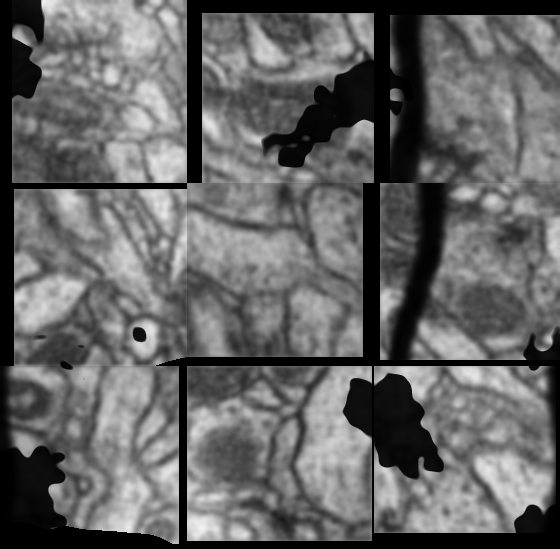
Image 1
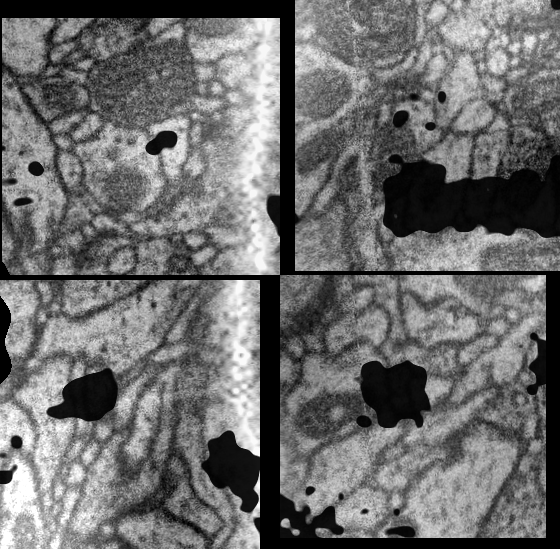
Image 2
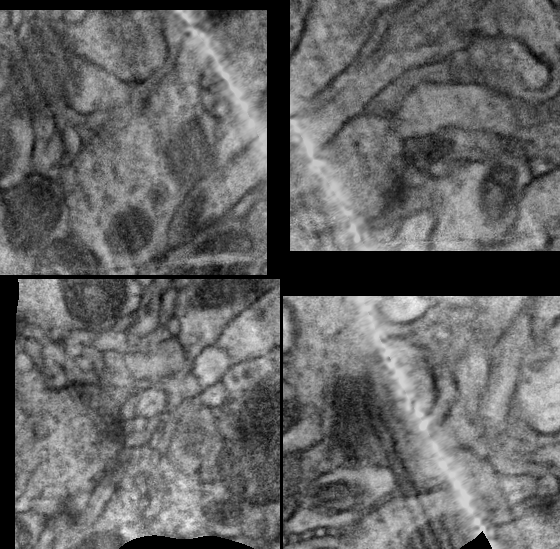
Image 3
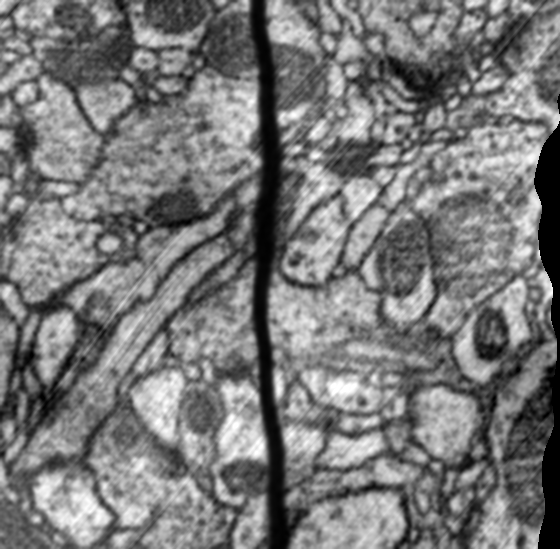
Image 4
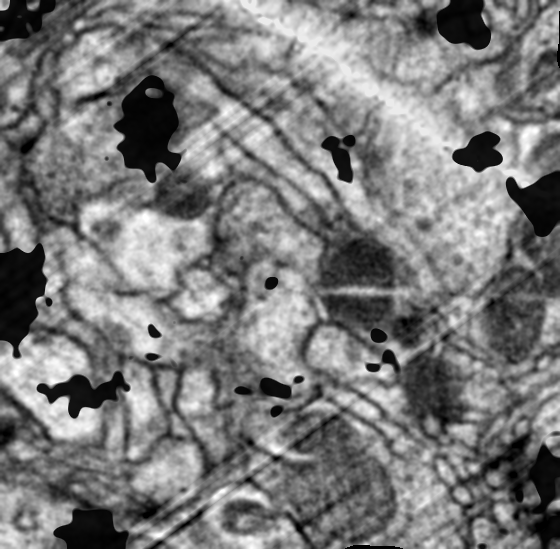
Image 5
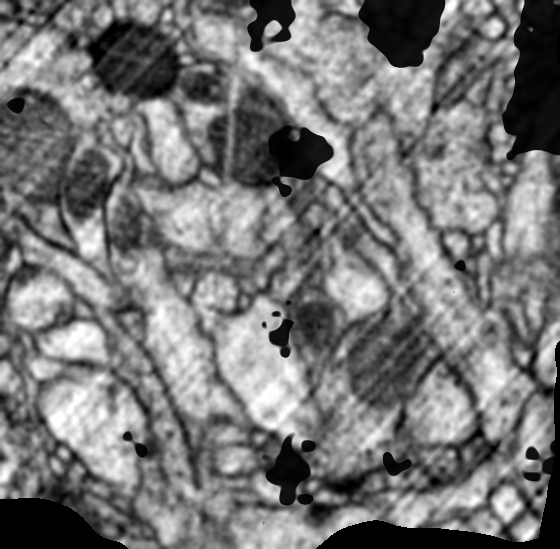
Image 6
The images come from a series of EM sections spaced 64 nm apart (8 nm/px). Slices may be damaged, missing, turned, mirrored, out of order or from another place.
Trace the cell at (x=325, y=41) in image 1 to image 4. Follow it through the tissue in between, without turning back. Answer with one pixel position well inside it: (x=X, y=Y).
(x=363, y=235)

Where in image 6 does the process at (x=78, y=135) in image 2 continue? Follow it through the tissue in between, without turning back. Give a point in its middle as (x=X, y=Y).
(x=492, y=26)

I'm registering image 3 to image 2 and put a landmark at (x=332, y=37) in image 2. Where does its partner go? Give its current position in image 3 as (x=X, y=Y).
(x=75, y=250)

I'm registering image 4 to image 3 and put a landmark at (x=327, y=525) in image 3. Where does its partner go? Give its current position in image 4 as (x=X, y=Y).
(x=522, y=314)

